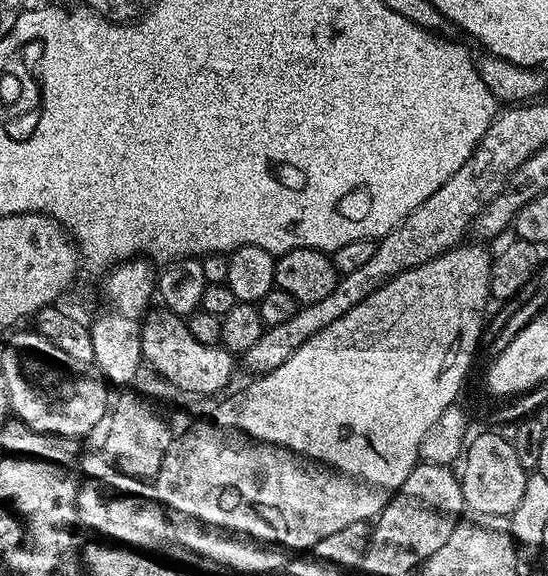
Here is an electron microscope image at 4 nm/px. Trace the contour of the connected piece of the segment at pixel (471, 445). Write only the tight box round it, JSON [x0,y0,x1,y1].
[459,432,529,517]

